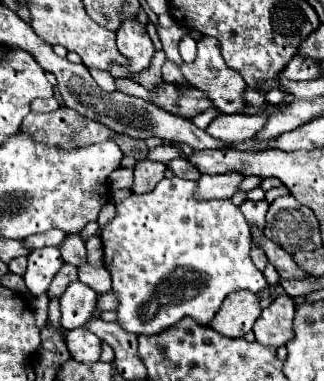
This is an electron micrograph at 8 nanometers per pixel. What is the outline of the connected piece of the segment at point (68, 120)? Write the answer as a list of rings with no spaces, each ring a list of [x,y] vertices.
[[[59,108],[49,114],[29,112],[21,124],[21,130],[33,134],[37,140],[49,146],[61,148],[89,146],[113,136],[113,130],[69,108]]]

